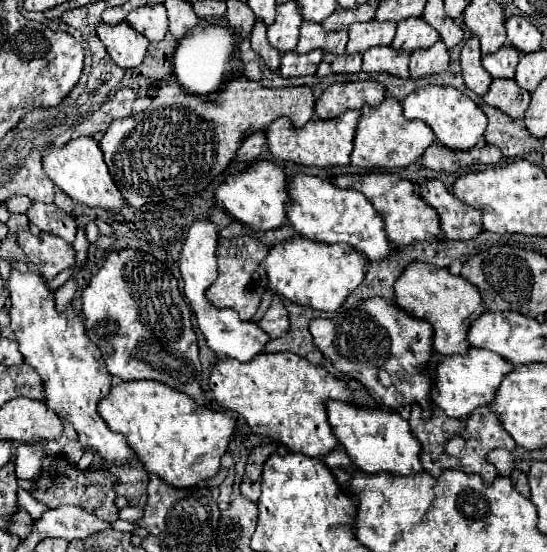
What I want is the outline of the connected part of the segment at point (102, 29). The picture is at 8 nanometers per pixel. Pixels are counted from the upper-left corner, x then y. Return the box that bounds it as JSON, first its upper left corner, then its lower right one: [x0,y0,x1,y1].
[95,21,149,69]

